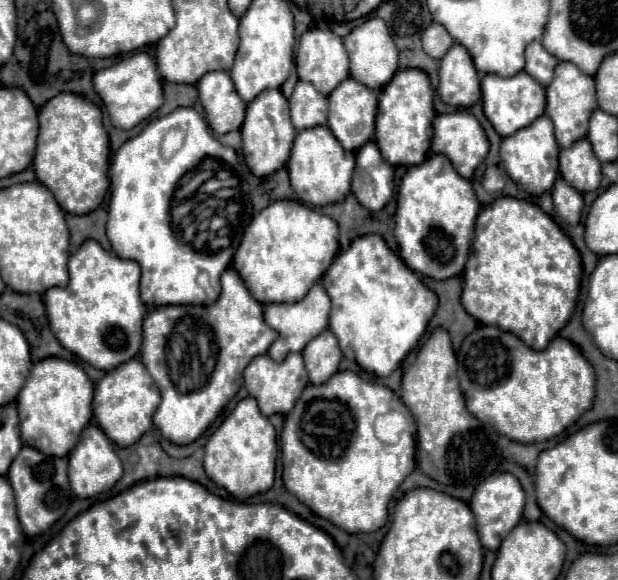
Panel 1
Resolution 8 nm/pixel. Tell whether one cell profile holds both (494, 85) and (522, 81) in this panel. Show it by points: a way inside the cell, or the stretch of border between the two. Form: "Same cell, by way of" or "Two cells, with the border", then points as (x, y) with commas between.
Same cell, by way of (508, 85)

